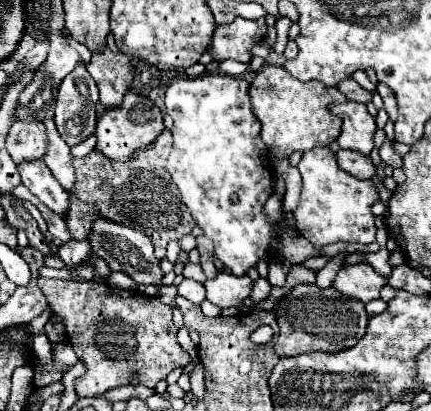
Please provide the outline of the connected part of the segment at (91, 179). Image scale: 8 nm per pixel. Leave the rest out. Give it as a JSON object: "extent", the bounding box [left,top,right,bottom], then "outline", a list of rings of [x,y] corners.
{"extent":[66,130,196,258],"outline":[[[164,130],[154,146],[134,154],[130,162],[110,162],[98,150],[92,150],[86,158],[76,158],[76,196],[70,198],[70,218],[66,218],[68,228],[76,240],[86,240],[92,232],[92,222],[96,218],[106,218],[134,230],[142,230],[154,244],[156,258],[166,256],[166,244],[170,240],[180,240],[190,234],[196,226],[190,210],[182,204],[178,186],[166,172],[166,160],[172,150],[172,134]]]}

